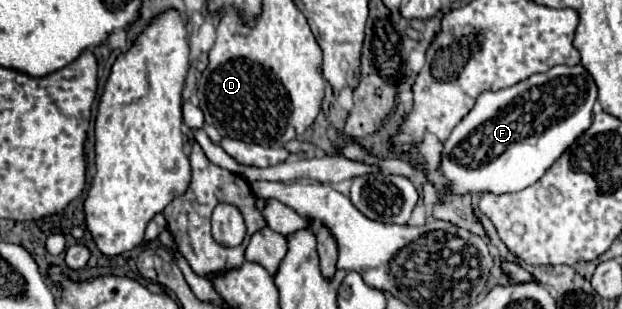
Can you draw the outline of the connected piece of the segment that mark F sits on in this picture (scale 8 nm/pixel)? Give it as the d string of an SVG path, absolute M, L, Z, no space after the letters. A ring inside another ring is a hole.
M560 64L550 68L548 72L534 74L528 80L522 80L510 88L480 94L472 112L468 112L468 116L452 130L442 148L438 170L446 178L446 192L458 196L470 192L506 194L520 192L532 186L592 126L592 108L596 100L596 82L582 64Z

